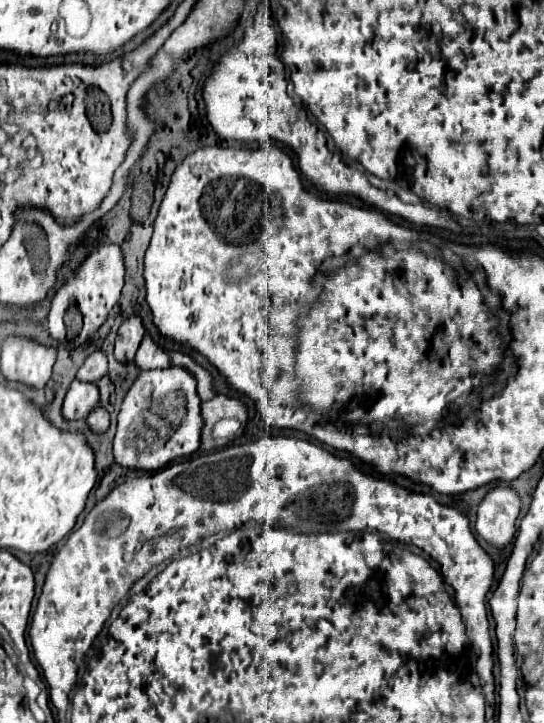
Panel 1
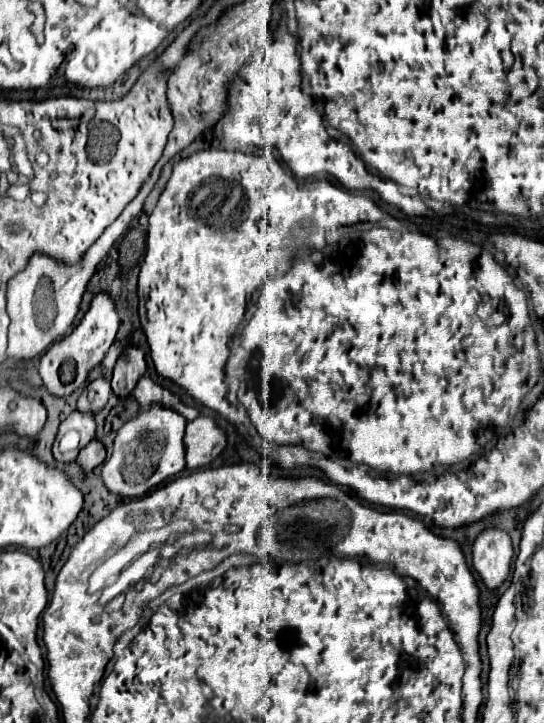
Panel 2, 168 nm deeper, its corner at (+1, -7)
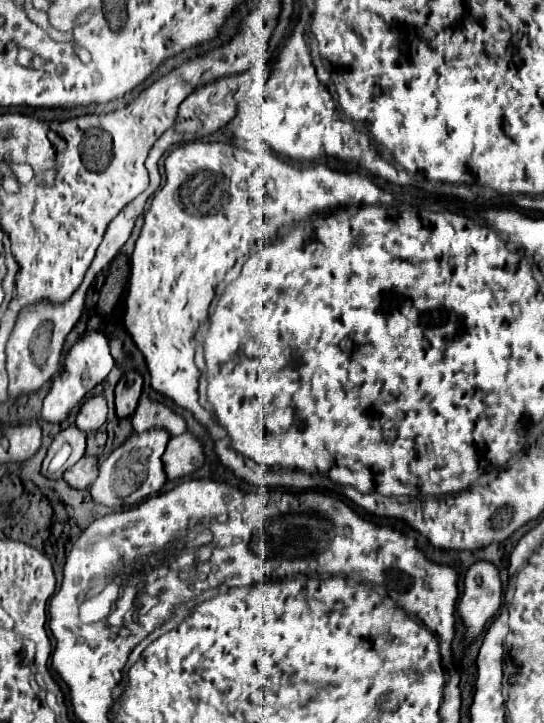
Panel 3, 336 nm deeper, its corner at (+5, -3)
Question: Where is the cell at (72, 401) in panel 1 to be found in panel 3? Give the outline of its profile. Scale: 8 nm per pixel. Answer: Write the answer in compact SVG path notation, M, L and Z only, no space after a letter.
M69 426L69 428L61 430L61 432L55 436L55 440L51 442L49 450L47 450L47 456L45 456L45 460L43 460L43 474L47 474L49 462L51 462L51 458L55 456L55 452L59 450L59 446L61 446L63 442L69 442L71 448L73 448L73 452L71 452L69 460L67 460L67 462L65 462L65 464L55 472L55 476L61 476L69 466L73 466L73 464L75 464L75 462L85 454L85 440L87 440L85 432L81 432L81 430L75 428L75 426Z

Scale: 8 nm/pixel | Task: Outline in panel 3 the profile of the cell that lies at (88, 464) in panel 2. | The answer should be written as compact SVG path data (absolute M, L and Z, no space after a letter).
M83 456L77 464L73 464L71 468L65 470L63 478L73 488L79 488L79 490L87 488L97 478L97 464L99 464L97 456Z

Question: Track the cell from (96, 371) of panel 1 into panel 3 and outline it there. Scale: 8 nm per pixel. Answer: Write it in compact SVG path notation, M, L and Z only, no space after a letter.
M93 394L79 408L75 424L77 424L77 428L81 428L83 432L89 434L89 432L97 430L101 424L105 424L105 420L107 420L107 400L105 400L105 394Z

